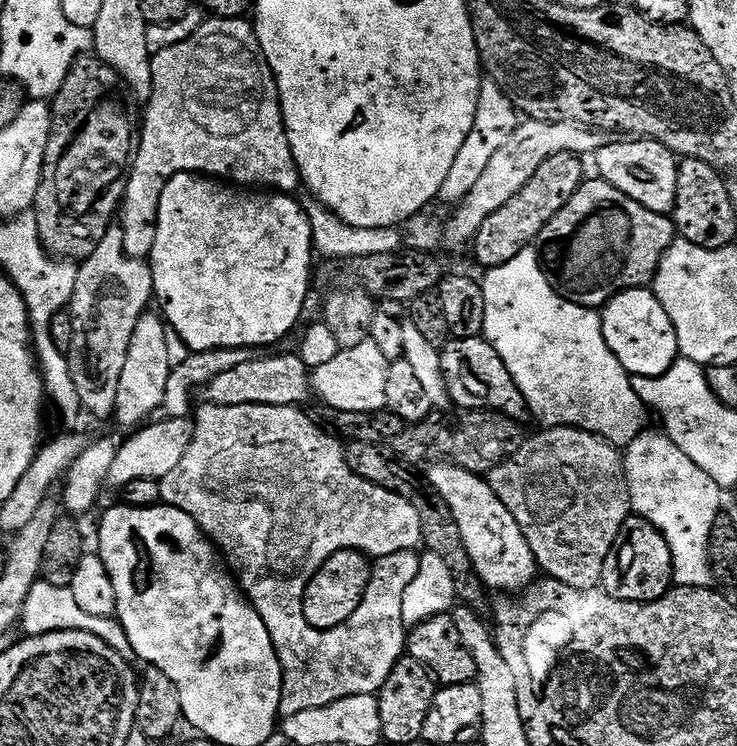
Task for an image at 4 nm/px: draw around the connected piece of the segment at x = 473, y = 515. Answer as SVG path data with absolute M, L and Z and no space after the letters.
M447 462L431 465L427 472L427 483L435 492L442 494L446 506L450 506L454 514L454 522L458 522L458 530L462 530L464 545L472 559L473 573L479 576L485 589L500 592L496 594L519 594L529 587L538 576L536 559L514 514L506 510L487 479Z

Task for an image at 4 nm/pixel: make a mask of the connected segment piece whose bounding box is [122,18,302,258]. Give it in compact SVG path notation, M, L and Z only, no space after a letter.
M208 18L192 37L152 57L152 93L142 108L136 159L122 205L124 248L137 258L151 257L156 237L162 190L179 172L194 172L244 190L271 190L276 194L301 191L300 171L290 150L280 109L276 79L256 40L256 30L244 18Z

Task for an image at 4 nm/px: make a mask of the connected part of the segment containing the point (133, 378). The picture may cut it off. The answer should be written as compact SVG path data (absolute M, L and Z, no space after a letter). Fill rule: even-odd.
M152 310L145 312L138 326L134 326L134 338L130 338L130 350L126 358L123 395L114 413L114 420L117 420L122 427L128 428L127 430L143 425L151 417L148 416L151 412L156 412L159 408L161 411L165 407L168 398L168 379L174 367L168 349L169 335L163 315Z

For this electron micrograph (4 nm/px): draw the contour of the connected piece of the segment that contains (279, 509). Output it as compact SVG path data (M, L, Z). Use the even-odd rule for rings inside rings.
M205 403L200 413L197 411L194 416L194 427L192 429L192 441L190 450L186 450L182 462L166 474L160 482L160 499L167 507L177 508L190 518L194 518L197 528L201 528L205 536L216 545L226 561L227 567L234 573L243 593L248 598L249 604L255 608L256 613L266 622L266 630L270 630L270 638L276 647L276 653L283 668L283 686L280 691L280 716L293 716L302 714L302 710L314 710L318 706L326 706L330 702L338 702L342 698L350 698L358 694L371 696L379 693L380 688L390 678L394 666L402 659L407 651L408 625L402 618L402 597L406 594L406 586L414 580L418 569L421 566L421 555L411 548L420 548L422 544L422 522L418 510L406 502L398 494L394 494L385 488L374 486L366 482L354 470L350 470L346 448L337 437L331 432L325 432L311 415L307 416L304 410L299 407L290 406L218 406L217 404ZM342 550L354 550L363 552L369 558L382 556L372 564L370 582L367 584L366 594L359 604L358 610L351 615L347 623L338 628L331 628L329 631L318 630L306 622L304 613L304 595L310 578L314 578L321 566L334 554Z

